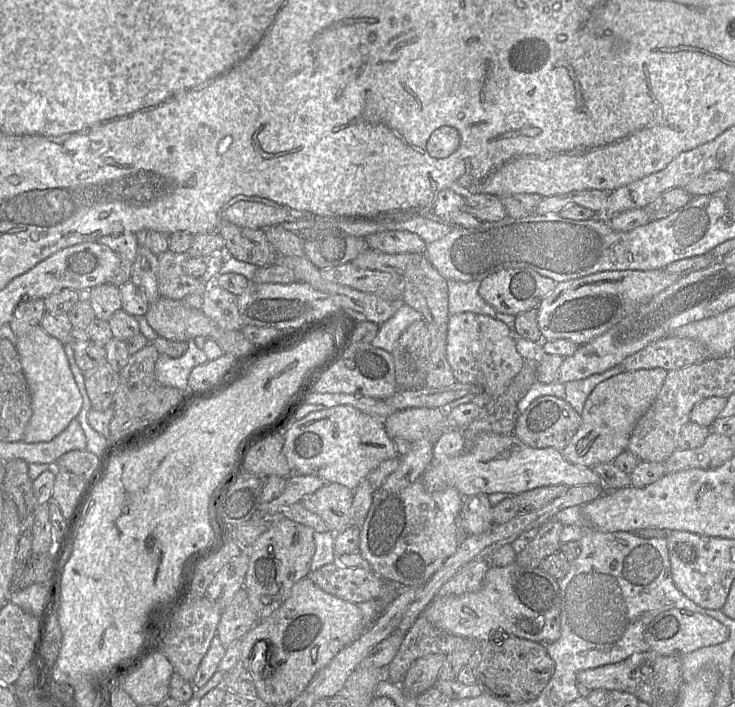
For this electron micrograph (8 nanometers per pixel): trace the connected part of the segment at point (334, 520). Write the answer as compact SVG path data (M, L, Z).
M326 483L300 502L320 516L334 534L352 525L353 491L342 484Z

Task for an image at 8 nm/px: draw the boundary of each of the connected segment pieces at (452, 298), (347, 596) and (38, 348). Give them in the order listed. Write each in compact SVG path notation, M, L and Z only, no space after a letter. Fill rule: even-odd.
M447 280L449 315L472 312L497 318L497 311L479 295L479 286L479 281Z
M337 561L310 571L308 578L325 592L357 605L382 595L383 581L373 571L347 568Z
M40 325L17 337L16 347L29 387L32 407L32 416L22 441L49 442L77 417L83 405L82 395L71 371L64 344L46 333Z

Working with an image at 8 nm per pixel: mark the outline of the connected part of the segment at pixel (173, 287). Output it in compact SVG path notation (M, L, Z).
M165 251L158 255L157 284L161 297L182 300L188 294L203 294L207 285L184 270L188 253Z

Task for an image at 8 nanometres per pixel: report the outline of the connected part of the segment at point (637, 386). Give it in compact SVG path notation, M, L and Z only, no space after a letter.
M662 368L624 371L599 383L585 401L577 432L561 451L564 459L586 467L613 462L627 449L635 425L657 398L667 373Z

